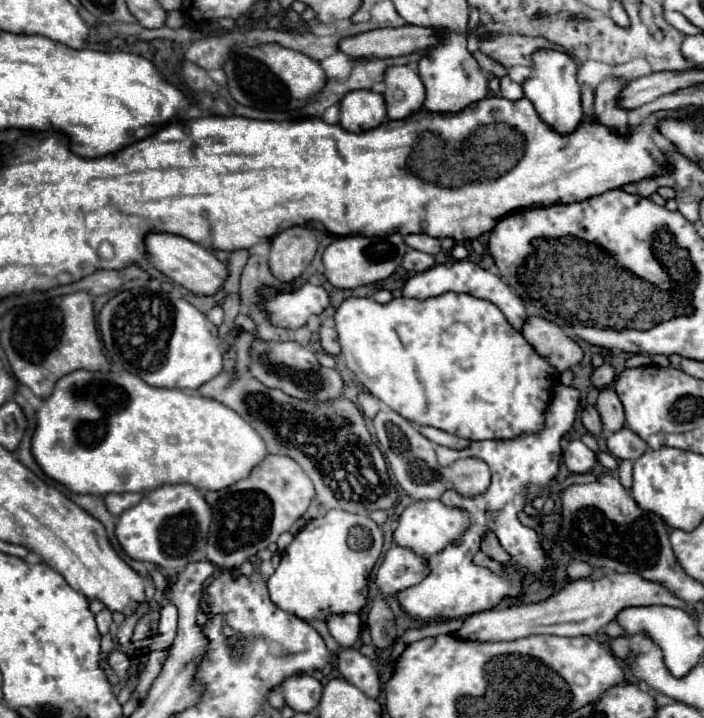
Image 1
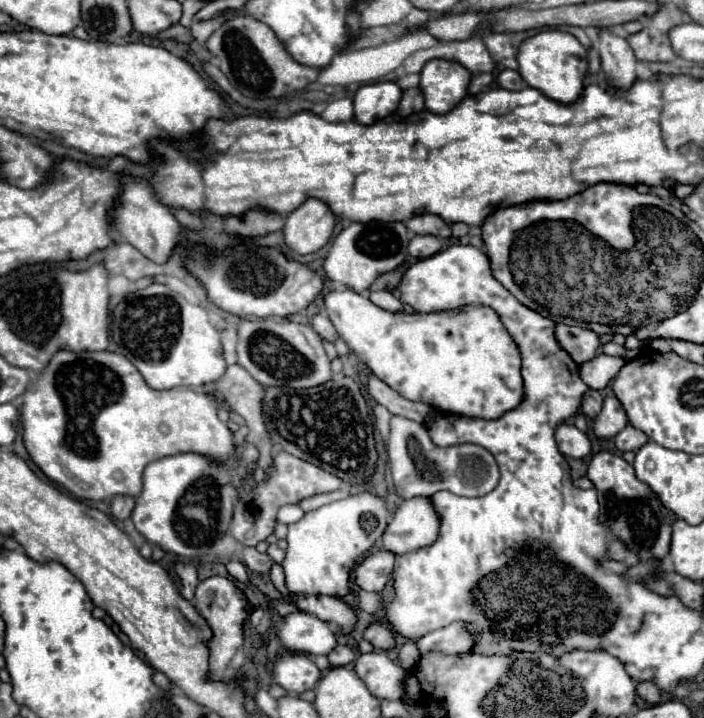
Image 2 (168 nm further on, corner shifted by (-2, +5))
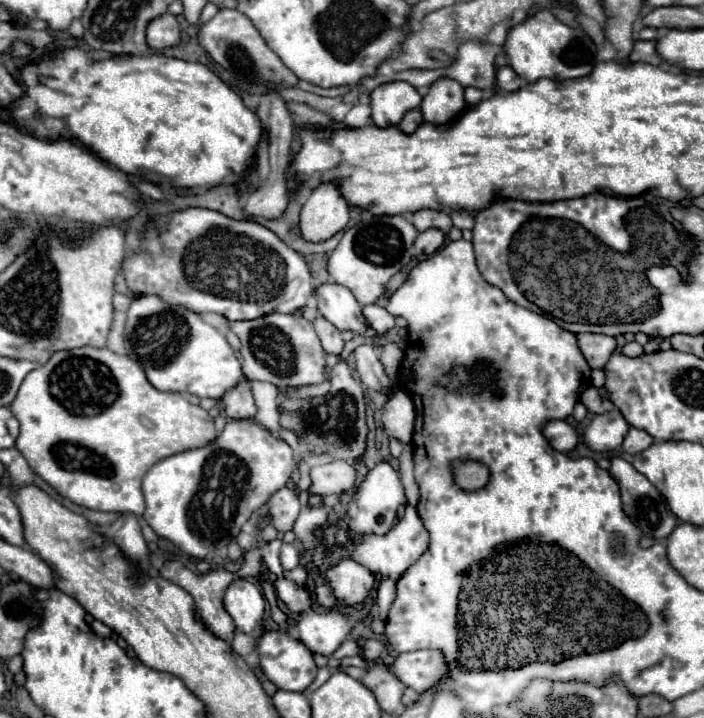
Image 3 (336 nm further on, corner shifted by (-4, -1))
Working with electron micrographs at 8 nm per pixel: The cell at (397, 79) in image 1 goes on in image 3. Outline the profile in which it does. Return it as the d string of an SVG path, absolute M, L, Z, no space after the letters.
M412 109L412 111L408 111L408 113L404 115L404 119L402 119L402 123L400 123L400 131L404 131L404 133L414 133L422 123L424 123L422 113L420 113L418 109Z

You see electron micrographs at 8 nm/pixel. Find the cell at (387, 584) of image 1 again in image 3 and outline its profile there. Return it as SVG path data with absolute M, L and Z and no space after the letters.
M340 559L338 565L328 567L322 575L328 581L336 601L342 605L364 601L374 587L374 575L352 559Z

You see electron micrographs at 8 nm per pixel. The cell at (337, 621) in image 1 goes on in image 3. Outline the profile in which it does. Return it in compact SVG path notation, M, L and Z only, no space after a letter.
M278 577L274 581L274 587L276 587L276 593L278 593L278 599L294 613L302 613L310 607L310 593L296 585L294 581L286 579L286 577Z

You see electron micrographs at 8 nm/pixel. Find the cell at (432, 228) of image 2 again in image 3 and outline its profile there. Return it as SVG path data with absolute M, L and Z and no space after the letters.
M420 209L416 213L410 213L408 219L418 231L426 231L428 227L440 227L440 231L448 233L452 227L450 215L444 211L436 211L436 209Z

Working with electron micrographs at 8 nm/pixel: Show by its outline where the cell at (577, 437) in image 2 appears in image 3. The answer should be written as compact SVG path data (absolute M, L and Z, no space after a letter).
M548 421L544 427L542 427L542 433L544 437L548 439L548 443L556 449L556 451L562 451L562 453L568 453L576 447L576 431L566 423L566 421Z

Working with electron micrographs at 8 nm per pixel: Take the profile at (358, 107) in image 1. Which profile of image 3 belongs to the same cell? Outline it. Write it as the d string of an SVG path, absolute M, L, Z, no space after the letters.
M402 81L386 83L374 89L372 93L372 121L376 127L398 127L402 117L418 109L422 103L422 95L410 85Z

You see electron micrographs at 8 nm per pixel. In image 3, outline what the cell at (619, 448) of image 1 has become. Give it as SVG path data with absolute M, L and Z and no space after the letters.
M630 427L628 435L626 435L624 443L622 443L622 449L624 449L626 453L630 453L630 455L636 455L636 453L640 453L640 451L648 449L652 443L654 443L652 435L648 435L648 433L646 433L646 431L642 431L642 429Z

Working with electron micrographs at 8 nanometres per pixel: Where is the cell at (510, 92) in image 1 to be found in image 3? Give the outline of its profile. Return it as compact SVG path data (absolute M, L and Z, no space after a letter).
M498 67L496 81L498 81L498 87L502 87L504 91L518 91L520 87L526 85L526 81L522 77L518 77L512 71L512 67Z

